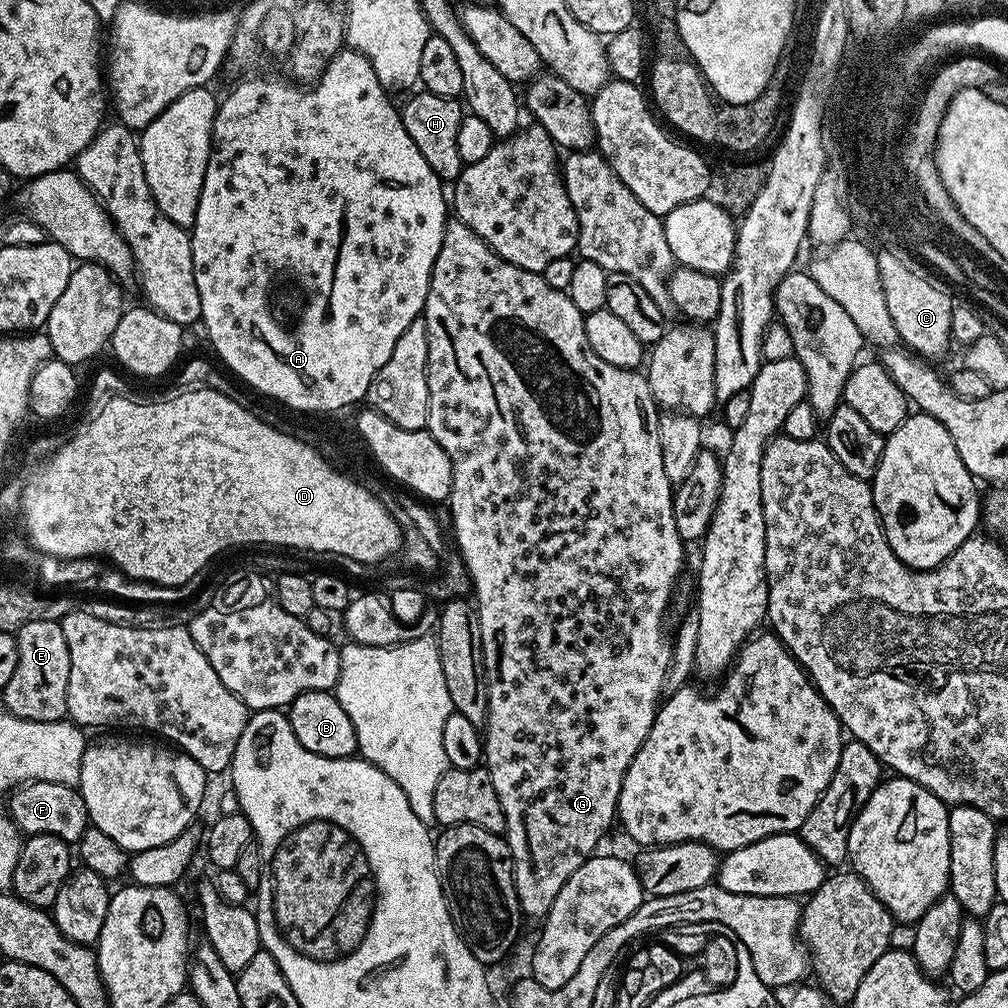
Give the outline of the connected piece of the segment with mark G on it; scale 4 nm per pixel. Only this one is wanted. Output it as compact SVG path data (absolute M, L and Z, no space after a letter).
M449 219L442 234L442 250L438 250L438 258L432 267L432 277L430 286L426 294L422 319L426 326L428 335L428 427L427 431L446 450L446 458L450 458L452 467L452 492L448 495L447 507L452 507L452 532L456 535L455 551L464 560L466 570L472 579L471 595L474 597L474 605L477 612L478 626L481 627L481 650L484 659L485 684L488 687L488 719L482 727L482 743L484 754L482 757L483 767L487 768L490 774L490 782L494 782L494 790L498 794L498 802L504 811L506 818L506 839L512 851L512 869L516 879L516 893L520 903L520 911L525 917L528 916L536 922L543 921L548 915L550 906L554 906L554 898L558 898L558 890L566 886L566 878L582 866L597 851L600 839L608 832L608 827L614 824L618 813L616 803L622 790L622 782L626 778L626 770L638 754L642 742L646 742L646 734L650 734L650 726L656 717L656 710L662 703L662 693L664 690L664 679L668 676L668 667L672 665L672 640L664 633L664 615L668 612L668 603L672 600L672 591L676 588L676 579L680 576L680 571L684 568L684 548L685 541L681 540L678 534L678 526L674 526L674 510L672 509L672 494L674 485L666 478L666 470L662 470L662 442L658 442L658 426L660 425L661 413L654 394L648 385L647 375L643 371L630 368L619 368L610 366L610 362L602 362L594 350L590 350L590 342L586 342L586 326L584 325L585 313L574 306L574 302L569 298L567 292L554 290L545 282L543 275L539 272L522 270L510 262L506 262L495 252L492 247L470 226L466 226L461 220Z

